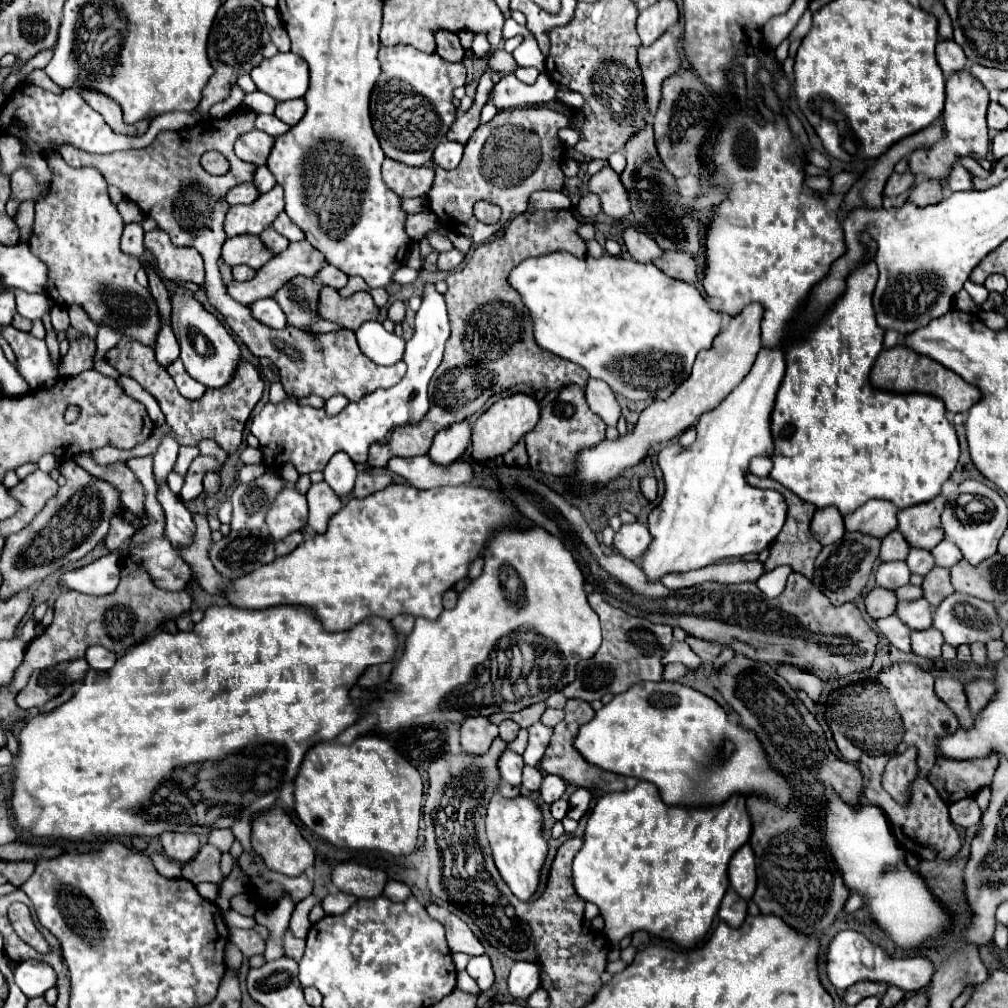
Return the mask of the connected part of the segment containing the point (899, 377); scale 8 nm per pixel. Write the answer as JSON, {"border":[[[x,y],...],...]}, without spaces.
{"border":[[[897,344],[893,348],[881,350],[881,354],[877,356],[873,370],[871,370],[871,382],[873,382],[873,386],[877,386],[881,390],[889,390],[889,392],[911,392],[911,390],[915,392],[917,390],[917,392],[927,392],[927,394],[939,396],[945,402],[945,408],[953,414],[967,412],[975,402],[981,400],[981,392],[977,386],[965,382],[961,376],[957,376],[953,370],[947,370],[939,362],[913,352],[905,344]]]}

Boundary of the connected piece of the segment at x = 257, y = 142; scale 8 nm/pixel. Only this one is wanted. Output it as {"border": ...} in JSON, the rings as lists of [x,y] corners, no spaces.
{"border":[[[251,130],[251,132],[241,135],[236,140],[234,151],[241,160],[261,166],[261,164],[267,162],[273,144],[275,144],[275,138],[267,136],[265,132]]]}

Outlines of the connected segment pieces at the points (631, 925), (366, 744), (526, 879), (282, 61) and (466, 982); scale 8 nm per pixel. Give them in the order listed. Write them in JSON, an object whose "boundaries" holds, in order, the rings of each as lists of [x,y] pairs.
{"boundaries":[[[[641,780],[633,790],[603,794],[597,800],[587,822],[585,844],[573,860],[575,890],[583,900],[601,908],[601,916],[605,918],[603,932],[613,942],[637,930],[647,930],[677,946],[691,948],[709,932],[725,890],[729,888],[729,860],[749,840],[751,830],[745,794],[735,794],[713,806],[693,806],[689,812],[683,806],[663,804],[657,788]]],[[[367,734],[345,746],[317,742],[295,776],[295,812],[299,820],[339,848],[411,854],[423,816],[423,780],[381,736]]],[[[495,794],[487,806],[487,838],[491,844],[499,874],[519,900],[529,900],[541,880],[541,870],[549,852],[549,842],[543,836],[543,814],[529,796],[503,798]]],[[[293,52],[277,54],[263,60],[251,70],[251,78],[259,90],[273,96],[277,102],[303,98],[309,88],[309,66]]],[[[467,970],[457,972],[457,988],[459,988],[459,990],[465,990],[465,992],[471,992],[471,994],[477,994],[477,992],[479,992],[475,980],[467,974]]]]}

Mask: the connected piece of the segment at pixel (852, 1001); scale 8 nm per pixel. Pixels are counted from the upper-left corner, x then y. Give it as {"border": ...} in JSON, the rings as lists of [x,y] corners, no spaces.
{"border":[[[863,980],[863,982],[857,982],[851,988],[847,988],[843,1000],[849,1006],[855,1006],[857,1002],[861,1002],[867,996],[883,996],[885,990],[887,990],[887,984],[885,982],[869,982],[869,980]]]}

